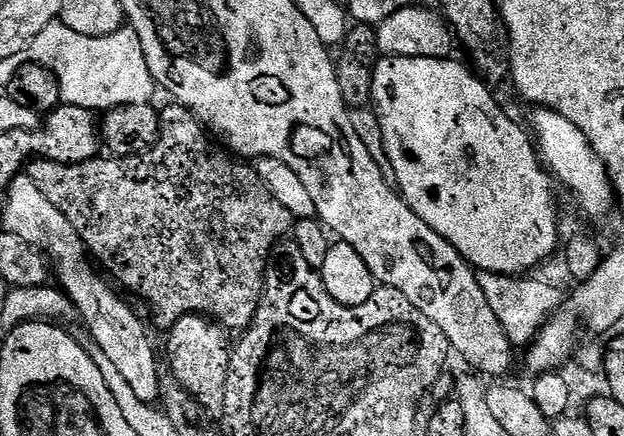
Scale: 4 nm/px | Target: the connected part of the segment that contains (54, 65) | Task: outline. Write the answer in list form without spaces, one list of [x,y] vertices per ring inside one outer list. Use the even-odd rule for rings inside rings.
[[[54,21],[36,36],[24,51],[25,61],[38,62],[46,67],[60,84],[62,102],[95,112],[112,110],[116,106],[150,104],[155,100],[156,83],[144,60],[144,48],[132,28],[123,28],[108,36],[80,36],[72,28]]]

